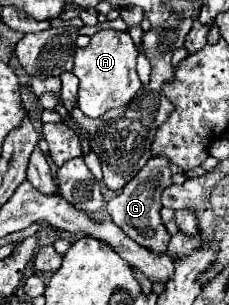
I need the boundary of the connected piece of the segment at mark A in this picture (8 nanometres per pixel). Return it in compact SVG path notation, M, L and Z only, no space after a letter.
M100 30L96 36L92 36L86 48L76 48L74 74L80 78L78 108L86 116L98 118L110 108L126 106L138 92L138 88L142 88L142 82L136 74L136 58L138 48L134 46L128 32Z

